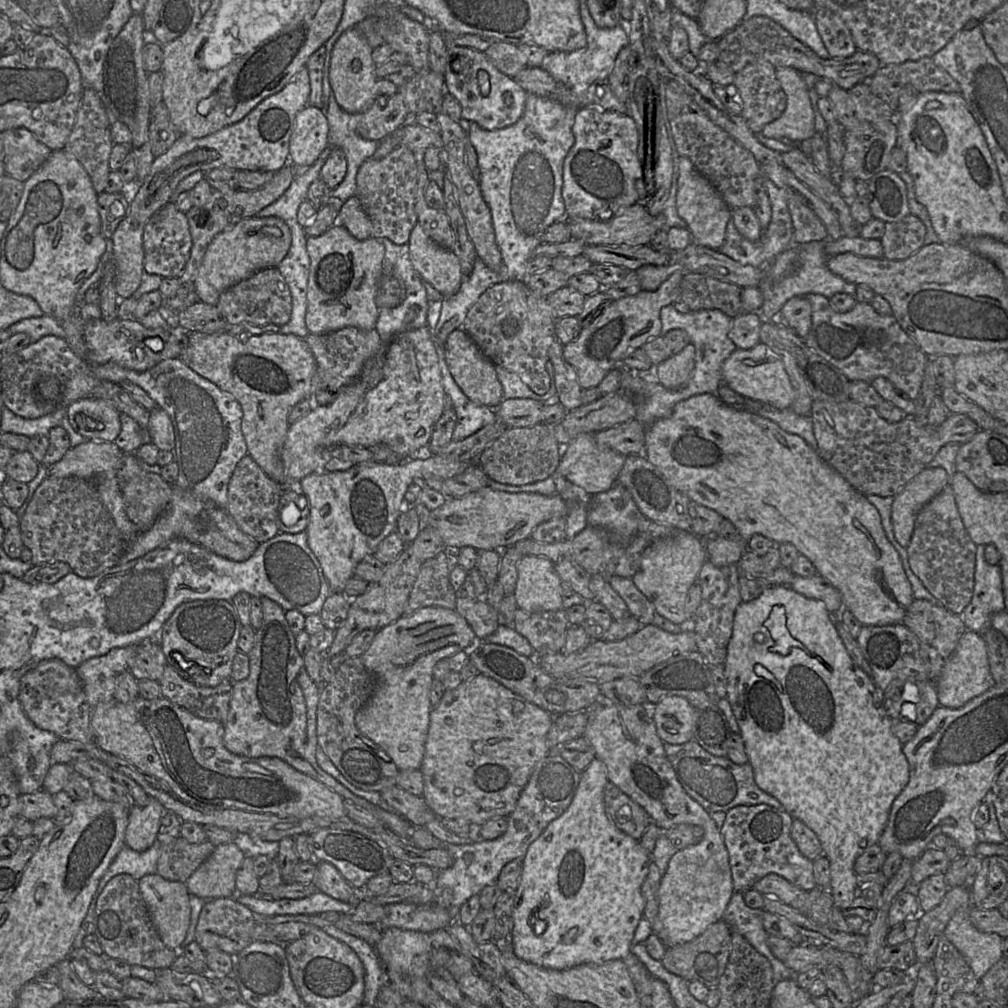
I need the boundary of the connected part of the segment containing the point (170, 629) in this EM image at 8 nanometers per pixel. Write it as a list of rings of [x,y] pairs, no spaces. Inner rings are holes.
[[[193,600],[182,603],[175,609],[163,625],[159,637],[154,640],[160,643],[167,663],[172,665],[183,678],[199,686],[215,687],[224,681],[231,680],[233,659],[239,651],[238,640],[241,628],[242,624],[239,616],[230,600]],[[193,666],[198,666],[203,669],[203,674],[199,673],[199,675],[203,675],[206,678],[192,678],[188,674],[188,671],[192,669],[192,672],[196,672]]]

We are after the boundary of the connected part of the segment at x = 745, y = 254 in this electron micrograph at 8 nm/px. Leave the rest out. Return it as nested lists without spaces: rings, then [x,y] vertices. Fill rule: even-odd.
[[[763,176],[762,183],[768,192],[772,206],[772,218],[767,229],[762,232],[758,241],[752,242],[739,233],[731,217],[726,227],[725,242],[718,250],[743,265],[751,265],[758,268],[764,268],[766,263],[769,263],[778,254],[793,245],[793,222],[787,203],[788,195],[783,189],[777,187],[771,180]]]

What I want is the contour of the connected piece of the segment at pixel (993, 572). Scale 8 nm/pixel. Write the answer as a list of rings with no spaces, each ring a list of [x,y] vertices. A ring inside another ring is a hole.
[[[976,545],[974,592],[970,603],[960,614],[967,630],[981,635],[992,627],[992,616],[1005,611],[1001,567],[999,564],[991,565],[985,560],[985,546]]]

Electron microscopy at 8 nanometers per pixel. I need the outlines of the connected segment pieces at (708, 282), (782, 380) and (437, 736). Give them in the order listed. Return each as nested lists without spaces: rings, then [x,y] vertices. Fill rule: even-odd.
[[[686,273],[681,283],[681,300],[688,305],[690,311],[720,310],[731,318],[744,313],[741,292],[743,288],[720,281],[718,279],[696,273]]]
[[[761,342],[750,350],[737,348],[722,365],[722,381],[736,393],[777,410],[790,409],[795,397],[783,361]]]
[[[478,673],[469,680],[462,681],[460,685],[452,690],[445,690],[440,703],[432,708],[430,713],[430,724],[425,742],[424,757],[420,770],[424,778],[423,798],[427,805],[439,818],[463,819],[474,826],[481,826],[487,820],[494,817],[508,817],[516,807],[519,796],[529,781],[536,764],[543,759],[550,750],[547,743],[547,733],[551,727],[553,716],[535,704],[525,700],[522,696],[515,694],[493,678]]]

